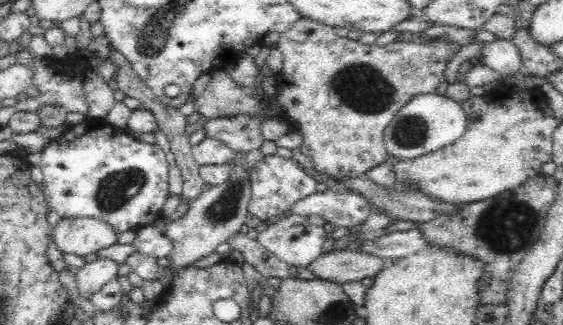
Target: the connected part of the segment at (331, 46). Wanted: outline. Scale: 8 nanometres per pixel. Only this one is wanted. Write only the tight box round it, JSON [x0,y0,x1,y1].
[267,17,461,178]

